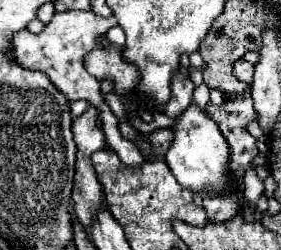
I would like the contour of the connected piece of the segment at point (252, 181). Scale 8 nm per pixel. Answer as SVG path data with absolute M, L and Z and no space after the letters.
M251 164L251 168L247 170L247 174L243 178L243 184L245 184L245 192L243 192L245 200L249 204L255 204L257 198L263 194L263 182L259 180L259 176L255 172L255 164Z

